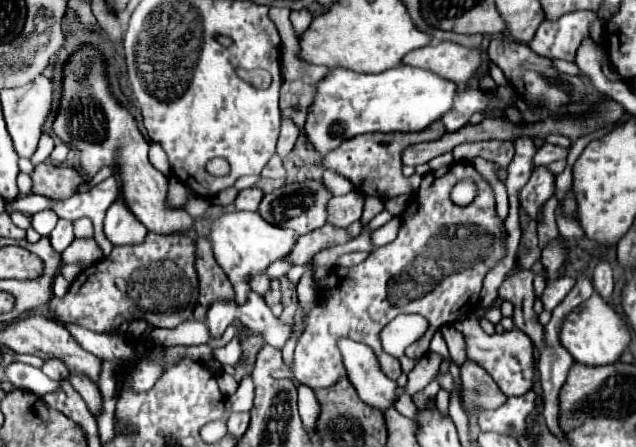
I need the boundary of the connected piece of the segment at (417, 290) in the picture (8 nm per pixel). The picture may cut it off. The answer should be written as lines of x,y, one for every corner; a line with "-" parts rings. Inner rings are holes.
453,163
451,167
439,169
439,171
429,171
423,181
421,187
415,195
415,199
409,203
409,207
405,209
405,213
401,215
401,229
399,235
393,243
375,249
363,263
349,267
349,269
337,269
337,273
333,275
333,271
329,271
329,275
325,277
325,281
319,285
319,299
323,295
323,299
327,301
327,305
315,307
309,313
307,319
307,327
295,347
295,355
293,355
293,363
289,365
291,369
291,379
311,387
313,391
319,387
331,387
337,383
339,377
345,375
345,367
341,361
341,353
335,345
335,341
339,337
349,337
353,341
359,343
367,343
379,363
383,373
389,379
397,379
401,375
401,367
399,367
399,359
385,353
381,347
381,329
395,319
401,313
419,313
429,321
429,329
427,333
413,345
409,345
405,349
405,355
411,359
419,359
427,353
429,349
429,341
433,337
433,333
441,327
441,325
449,325
455,323
455,319
463,313
473,313
479,307
479,291
481,291
481,283
487,275
487,271
505,255
505,241
503,239
503,223
495,213
495,197
491,185
485,181
483,175
477,173
477,169
471,163
-
463,177
471,177
477,183
477,197
473,203
469,203
467,207
457,207
451,203
449,193
451,187
463,179

